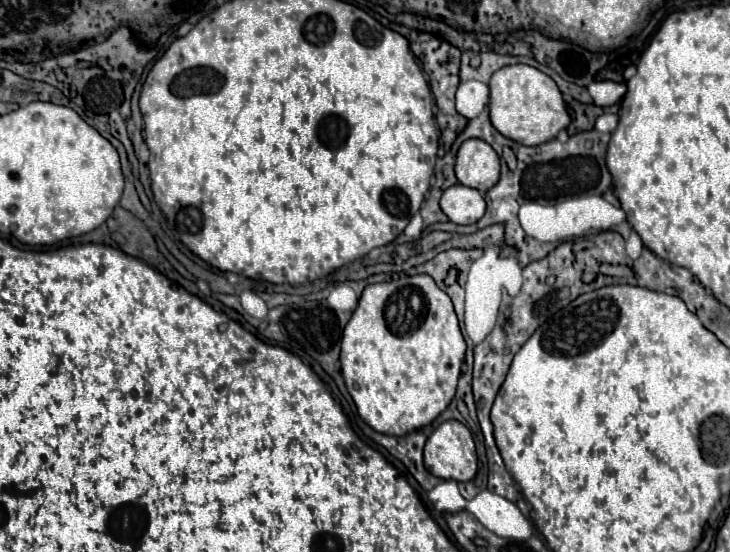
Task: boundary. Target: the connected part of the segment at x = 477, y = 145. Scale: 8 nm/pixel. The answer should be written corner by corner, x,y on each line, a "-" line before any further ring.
466,139
456,153
456,177
462,185
486,193
500,177
500,157
482,139

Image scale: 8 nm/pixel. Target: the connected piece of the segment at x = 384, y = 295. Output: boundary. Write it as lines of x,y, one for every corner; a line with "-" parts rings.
400,275
400,279
366,285
358,309
342,333
340,365
348,393
358,407
358,415
378,433
404,435
430,425
450,405
464,353
466,341
460,333
450,297
436,287
430,275

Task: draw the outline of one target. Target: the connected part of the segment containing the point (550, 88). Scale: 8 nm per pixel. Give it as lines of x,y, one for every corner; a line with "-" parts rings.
516,63
498,69
490,79
490,121
492,125
508,139
522,145
540,145
558,135
560,129
566,129
570,115
566,111
562,93
558,85
536,67

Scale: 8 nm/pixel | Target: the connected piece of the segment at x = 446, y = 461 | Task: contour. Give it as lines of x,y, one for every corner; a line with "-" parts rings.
456,419
440,423
424,445
424,465
440,479
470,481
478,469
470,431

